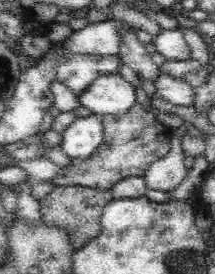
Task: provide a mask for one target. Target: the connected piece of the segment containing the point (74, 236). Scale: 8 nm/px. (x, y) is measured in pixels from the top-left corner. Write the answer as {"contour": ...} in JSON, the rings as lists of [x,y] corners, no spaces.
{"contour":[[[80,185],[55,187],[52,193],[40,200],[41,223],[48,228],[62,228],[68,234],[72,249],[76,250],[101,233],[101,213],[112,201],[110,190],[99,191]]]}

